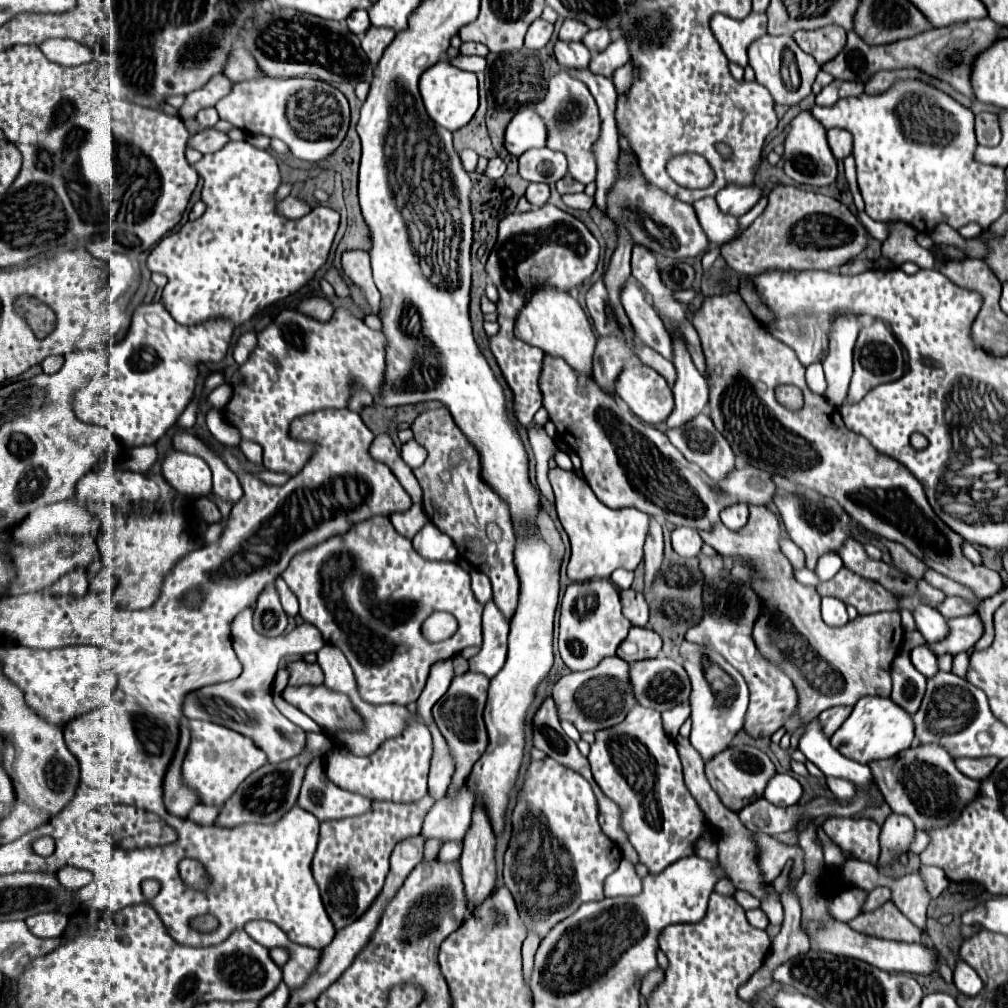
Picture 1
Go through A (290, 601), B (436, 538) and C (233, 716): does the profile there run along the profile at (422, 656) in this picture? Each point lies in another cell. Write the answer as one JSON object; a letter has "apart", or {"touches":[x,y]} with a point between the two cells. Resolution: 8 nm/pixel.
{"A":{"touches":[292,592]},"B":{"touches":[430,558]},"C":{"touches":[317,628]}}

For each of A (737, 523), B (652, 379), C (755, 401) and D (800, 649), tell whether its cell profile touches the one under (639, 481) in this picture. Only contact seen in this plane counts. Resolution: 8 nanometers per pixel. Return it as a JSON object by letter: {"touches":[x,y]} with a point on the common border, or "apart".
{"A":{"touches":[728,506]},"B":{"touches":[639,417]},"C":{"touches":[757,467]},"D":{"touches":[712,528]}}

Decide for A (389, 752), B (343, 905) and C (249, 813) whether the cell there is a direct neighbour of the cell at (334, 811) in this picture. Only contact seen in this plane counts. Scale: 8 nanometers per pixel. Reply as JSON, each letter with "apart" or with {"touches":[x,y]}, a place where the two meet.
{"A":{"touches":[345,789]},"B":{"touches":[350,816]},"C":{"touches":[299,789]}}

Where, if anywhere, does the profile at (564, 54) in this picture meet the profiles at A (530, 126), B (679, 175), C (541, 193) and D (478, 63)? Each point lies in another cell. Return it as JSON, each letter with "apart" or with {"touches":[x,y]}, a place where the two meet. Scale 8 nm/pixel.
{"A":"apart","B":"apart","C":"apart","D":"apart"}

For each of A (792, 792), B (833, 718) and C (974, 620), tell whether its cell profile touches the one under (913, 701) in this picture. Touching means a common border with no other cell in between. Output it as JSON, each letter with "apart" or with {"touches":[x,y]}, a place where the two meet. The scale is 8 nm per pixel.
{"A":"apart","B":"apart","C":"apart"}

